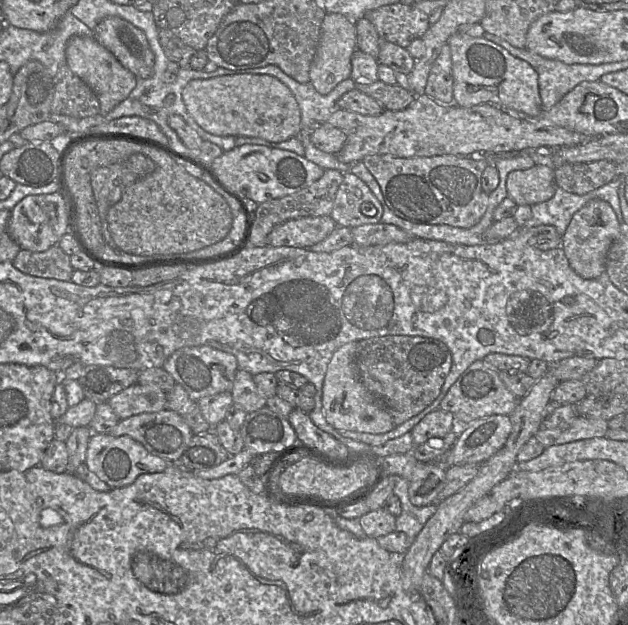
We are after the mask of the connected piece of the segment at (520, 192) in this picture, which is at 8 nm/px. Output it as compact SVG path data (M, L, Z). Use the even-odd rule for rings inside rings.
M545 165L510 172L506 180L508 197L518 206L533 206L548 201L557 187L554 170Z

